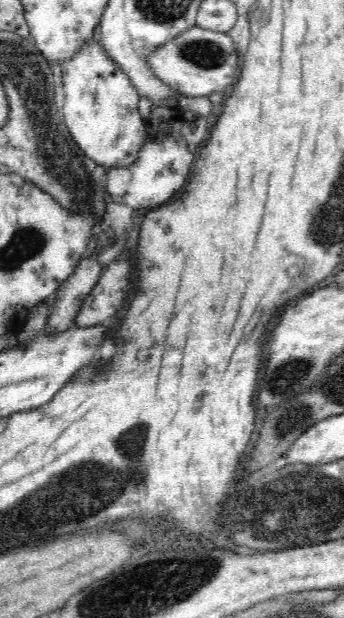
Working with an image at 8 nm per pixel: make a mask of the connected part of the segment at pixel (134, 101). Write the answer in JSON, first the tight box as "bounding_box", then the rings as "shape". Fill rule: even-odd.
{"bounding_box":[60,33,147,170],"shape":[[[98,33],[60,69],[66,96],[64,121],[80,150],[106,170],[134,164],[147,138],[145,121],[137,109],[140,95],[118,63],[105,53]]]}

